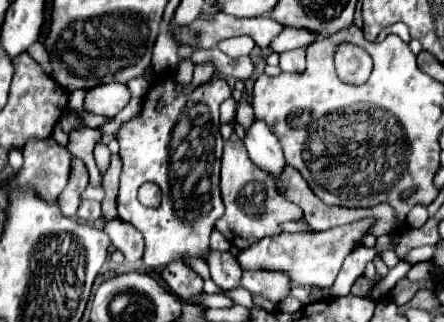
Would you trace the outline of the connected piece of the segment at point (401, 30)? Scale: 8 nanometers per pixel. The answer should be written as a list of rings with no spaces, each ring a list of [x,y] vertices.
[[[397,22],[385,30],[381,32],[381,34],[376,38],[376,42],[381,42],[388,34],[397,34],[397,36],[401,36],[405,42],[409,42],[411,38],[409,38],[409,28],[405,26],[403,22]]]

